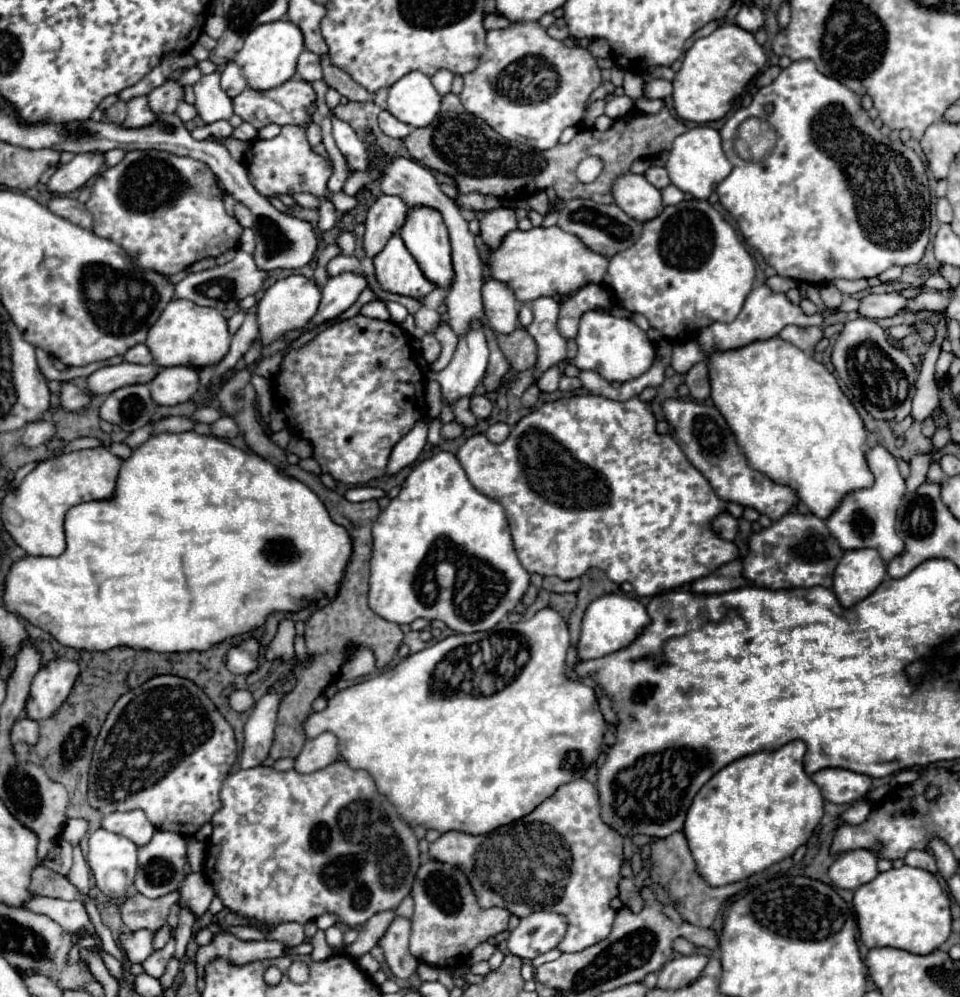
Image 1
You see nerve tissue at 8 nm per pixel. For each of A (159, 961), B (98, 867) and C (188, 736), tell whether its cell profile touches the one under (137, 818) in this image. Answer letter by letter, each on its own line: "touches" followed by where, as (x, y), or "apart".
A: apart
B: touches (120, 834)
C: touches (134, 810)

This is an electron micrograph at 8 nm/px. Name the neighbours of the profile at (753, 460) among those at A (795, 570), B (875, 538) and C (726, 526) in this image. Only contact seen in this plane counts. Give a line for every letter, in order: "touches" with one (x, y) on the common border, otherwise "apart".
A: touches (817, 516)
B: touches (857, 489)
C: apart

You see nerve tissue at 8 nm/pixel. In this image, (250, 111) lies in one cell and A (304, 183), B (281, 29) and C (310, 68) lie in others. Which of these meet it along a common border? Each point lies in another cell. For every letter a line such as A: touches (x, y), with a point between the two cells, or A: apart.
A: touches (293, 124)
B: touches (273, 87)
C: touches (303, 79)

